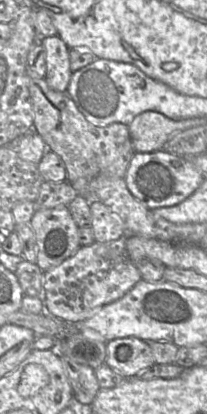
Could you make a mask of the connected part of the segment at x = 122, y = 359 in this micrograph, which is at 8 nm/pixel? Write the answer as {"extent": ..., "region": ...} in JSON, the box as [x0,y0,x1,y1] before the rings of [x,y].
{"extent":[105,336,154,378],"region":[[[130,336],[106,342],[105,364],[125,378],[135,377],[154,364],[147,341]]]}

